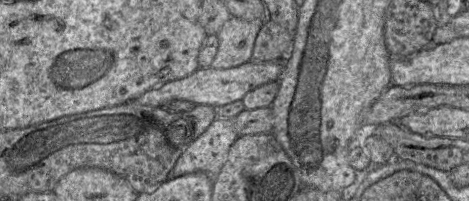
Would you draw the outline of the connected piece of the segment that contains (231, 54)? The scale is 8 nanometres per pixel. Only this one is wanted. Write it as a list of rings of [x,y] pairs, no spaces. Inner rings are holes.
[[[231,17],[216,34],[219,40],[217,54],[210,65],[227,69],[251,61],[256,37],[264,20],[244,20]]]

